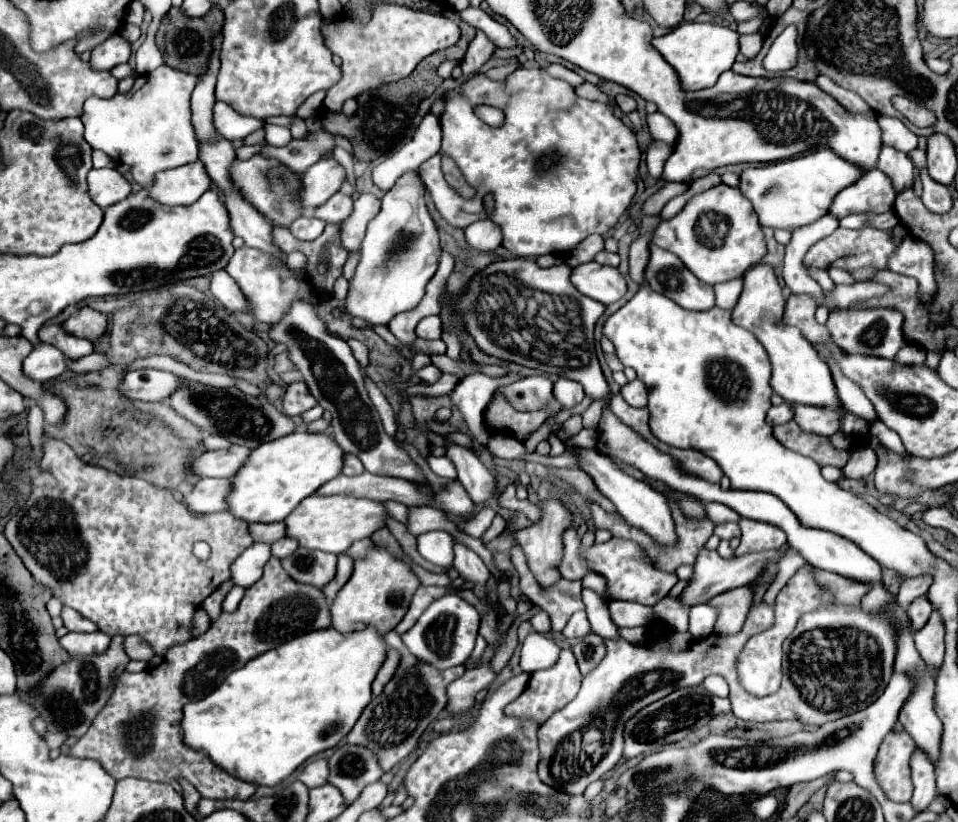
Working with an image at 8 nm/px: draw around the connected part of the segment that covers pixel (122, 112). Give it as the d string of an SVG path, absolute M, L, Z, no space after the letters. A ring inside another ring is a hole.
M162 65L138 77L134 89L128 93L116 93L110 99L90 97L82 113L86 141L92 149L102 149L116 163L130 165L134 181L142 187L150 187L156 173L198 159L198 139L190 111L190 93L198 81L198 75Z

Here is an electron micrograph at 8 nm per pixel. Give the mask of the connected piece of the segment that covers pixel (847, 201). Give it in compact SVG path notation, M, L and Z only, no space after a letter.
M880 169L868 171L858 183L840 191L830 207L838 219L852 213L886 213L892 211L896 189Z

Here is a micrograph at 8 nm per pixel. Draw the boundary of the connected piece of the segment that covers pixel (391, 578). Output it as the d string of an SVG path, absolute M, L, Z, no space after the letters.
M372 543L370 555L354 563L354 573L350 581L334 597L334 603L330 607L332 627L340 633L350 633L372 625L380 631L380 635L384 635L392 631L398 625L398 621L406 615L410 599L414 597L414 591L418 587L420 579L408 563L394 557L390 551L386 551L386 547Z

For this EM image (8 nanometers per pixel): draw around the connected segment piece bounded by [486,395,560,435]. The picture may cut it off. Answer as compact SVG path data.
M494 395L490 405L486 407L486 419L488 425L494 429L508 429L516 435L526 435L528 433L528 425L538 425L546 419L546 415L560 411L560 403L556 399L550 401L550 407L544 411L534 411L534 413L520 413L514 411L506 399L502 399L500 395Z

